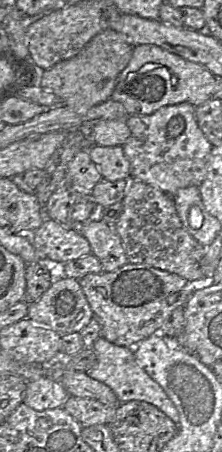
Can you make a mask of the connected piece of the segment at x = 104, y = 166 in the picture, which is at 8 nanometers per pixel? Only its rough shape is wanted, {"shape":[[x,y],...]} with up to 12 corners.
{"shape":[[93,145],[87,151],[102,179],[130,178],[122,146]]}

